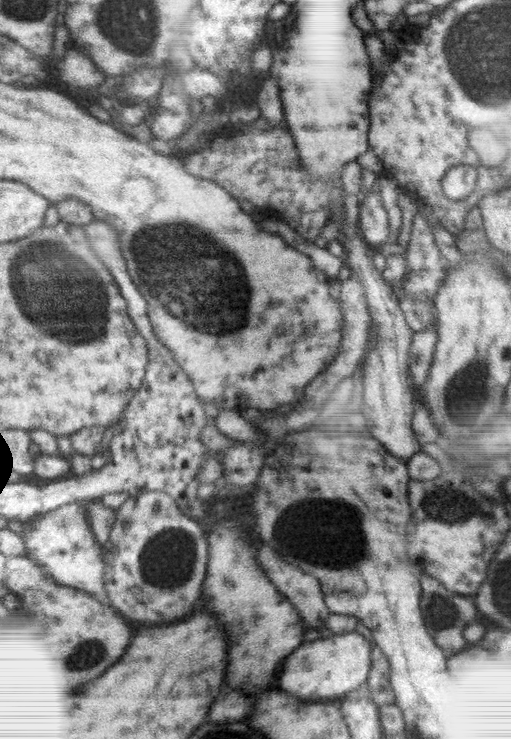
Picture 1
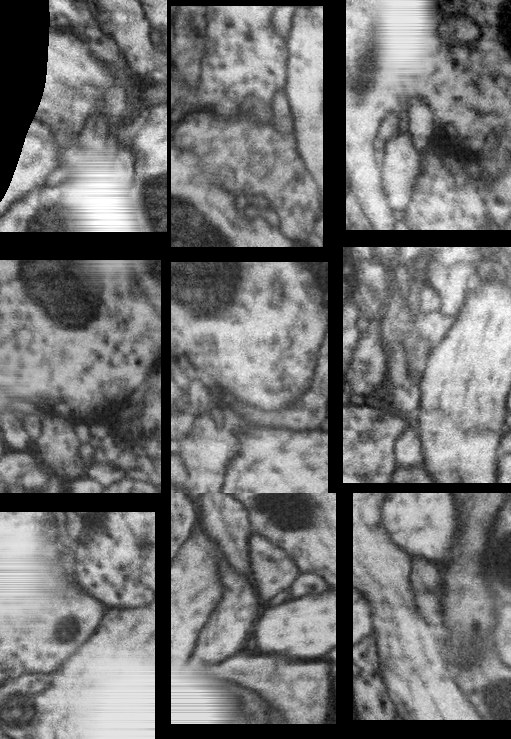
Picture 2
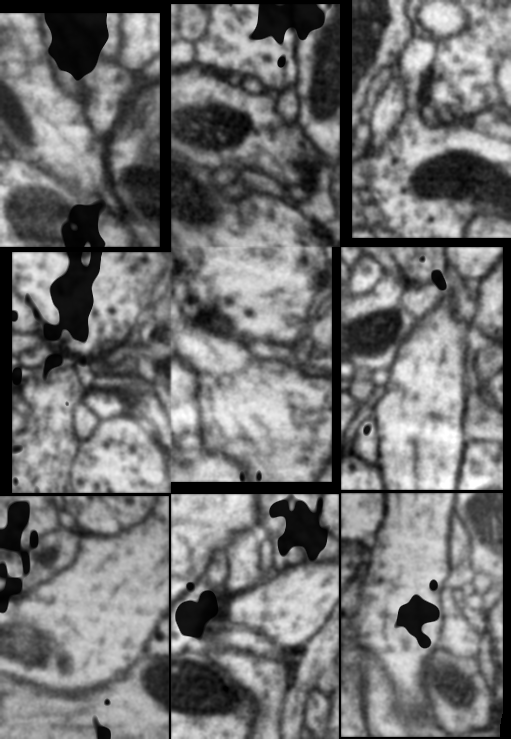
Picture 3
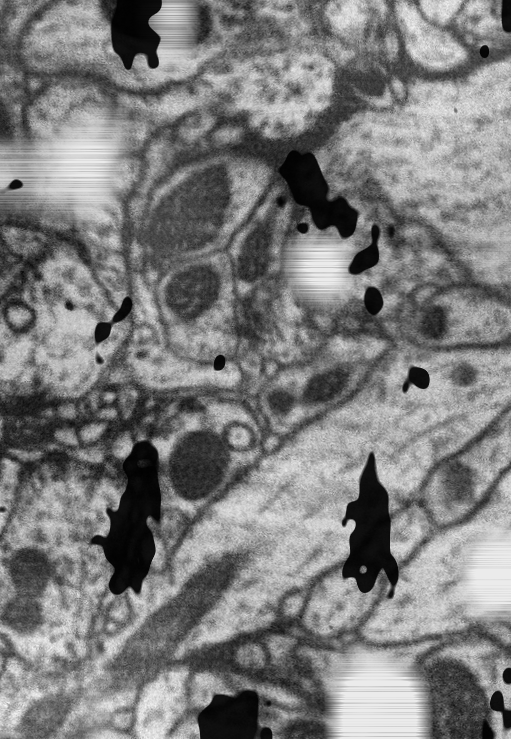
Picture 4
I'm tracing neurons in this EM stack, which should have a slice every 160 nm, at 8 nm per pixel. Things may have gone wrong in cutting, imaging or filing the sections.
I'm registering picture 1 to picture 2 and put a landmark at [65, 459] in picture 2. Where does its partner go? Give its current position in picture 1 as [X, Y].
[82, 484]

